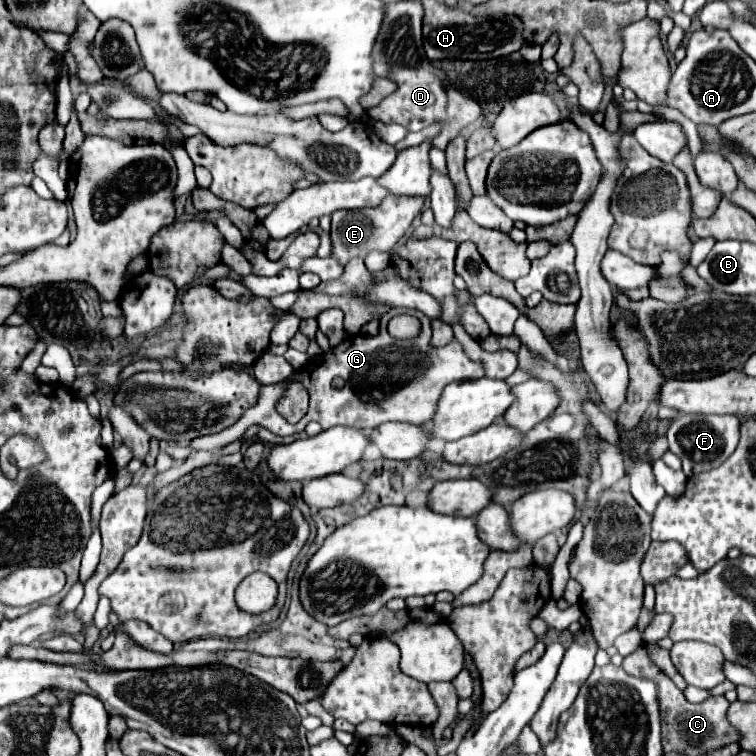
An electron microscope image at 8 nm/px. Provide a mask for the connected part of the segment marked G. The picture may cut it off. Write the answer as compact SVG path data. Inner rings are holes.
M390 309L380 319L380 333L376 337L368 337L368 335L366 337L364 335L346 337L338 347L330 349L328 355L320 353L318 357L310 359L310 363L302 371L292 373L288 379L280 383L262 385L258 403L246 409L244 415L228 429L224 429L218 435L210 435L212 439L208 441L208 447L214 449L214 447L222 447L222 445L236 441L252 425L260 425L272 431L274 435L294 435L294 433L304 431L304 427L310 421L318 421L322 429L330 429L336 425L372 429L386 421L402 421L402 423L412 423L412 425L428 423L434 417L436 401L448 383L464 381L464 379L480 379L484 377L484 369L480 363L474 363L466 357L466 353L462 351L456 339L444 347L432 347L430 345L430 337L432 337L430 317L414 309L404 309L400 313L416 315L422 321L424 333L420 333L414 339L406 339L406 341L390 337L386 331L386 325L390 317L398 315ZM294 381L302 383L306 391L310 393L310 409L296 425L290 425L276 411L276 405L284 389Z

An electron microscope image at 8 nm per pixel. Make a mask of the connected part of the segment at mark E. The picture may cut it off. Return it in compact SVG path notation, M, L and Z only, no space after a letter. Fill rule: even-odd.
M388 195L380 207L376 209L360 209L360 211L334 211L332 215L332 245L334 245L334 257L346 265L350 257L354 255L368 255L370 251L378 249L378 251L392 251L392 247L400 241L400 237L406 235L406 231L410 229L414 217L422 211L426 199L418 199L418 197L396 197L396 195Z

